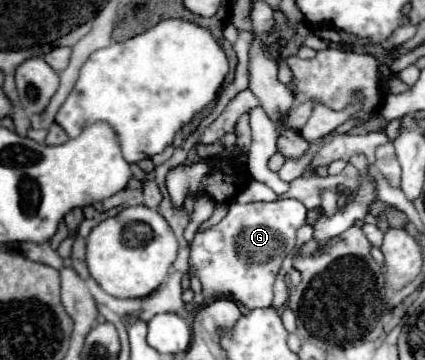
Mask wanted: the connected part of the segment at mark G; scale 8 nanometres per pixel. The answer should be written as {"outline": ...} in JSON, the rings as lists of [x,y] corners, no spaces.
{"outline":[[[276,200],[276,202],[250,202],[250,204],[230,204],[228,214],[216,224],[206,230],[196,232],[190,244],[190,268],[188,276],[198,276],[202,282],[202,292],[206,302],[228,296],[244,306],[252,308],[266,308],[272,304],[272,286],[276,274],[282,266],[284,256],[294,248],[296,230],[306,224],[306,208],[298,200]]]}

